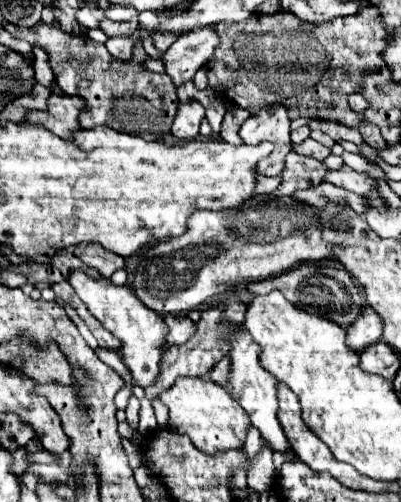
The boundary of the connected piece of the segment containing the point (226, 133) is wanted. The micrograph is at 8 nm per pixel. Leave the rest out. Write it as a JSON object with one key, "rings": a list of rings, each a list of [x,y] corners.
{"rings":[[[236,107],[232,113],[226,113],[226,115],[224,115],[224,121],[222,121],[220,137],[222,137],[224,141],[228,141],[230,145],[240,145],[242,139],[240,139],[240,135],[238,135],[238,131],[240,131],[242,123],[244,123],[248,117],[250,117],[250,113],[248,113],[246,109],[240,109],[240,107]]]}

